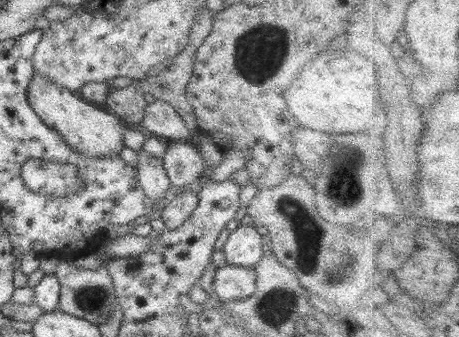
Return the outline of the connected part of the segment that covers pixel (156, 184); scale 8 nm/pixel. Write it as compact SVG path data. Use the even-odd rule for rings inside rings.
M146 146L142 147L139 154L135 153L130 156L136 162L135 169L140 185L148 198L154 202L154 208L156 208L158 201L165 196L171 184L164 169L164 160L148 155L145 148Z

